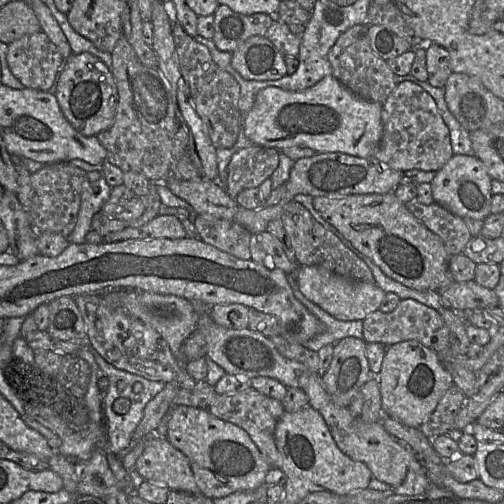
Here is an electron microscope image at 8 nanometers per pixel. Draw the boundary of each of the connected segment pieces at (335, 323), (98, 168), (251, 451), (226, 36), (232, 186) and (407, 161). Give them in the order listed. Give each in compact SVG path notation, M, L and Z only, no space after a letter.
M292 289L295 298L302 303L323 325L321 334L303 344L306 348L318 352L326 345L334 345L345 337L363 339L363 325L361 320L339 320L331 316L315 303L308 300L299 289Z
M73 159L69 163L86 173L77 223L68 237L70 243L83 244L92 229L93 216L101 211L102 206L109 200L112 187L106 181L102 164L92 165L80 159Z
M178 405L169 411L167 439L189 460L202 495L223 498L237 491L251 491L265 482L271 469L255 443L240 427L217 418L206 409Z
M219 5L213 17L214 35L212 41L219 50L229 53L235 51L249 37L265 37L266 31L276 19L263 13L239 14L226 5Z
M252 145L236 151L228 164L228 177L224 187L233 199L243 190L258 188L271 178L279 165L280 151Z
M410 81L396 85L382 106L383 134L374 160L384 167L402 172L422 170L437 172L454 155L449 129L435 100L420 86Z

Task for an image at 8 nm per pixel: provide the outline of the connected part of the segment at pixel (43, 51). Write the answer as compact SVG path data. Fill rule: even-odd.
M41 30L8 45L7 63L12 74L26 88L48 91L65 59Z

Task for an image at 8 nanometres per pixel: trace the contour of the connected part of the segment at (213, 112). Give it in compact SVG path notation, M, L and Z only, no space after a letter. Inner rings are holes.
M173 19L171 24L172 35L175 43L177 63L180 73L188 86L193 105L202 122L206 125L207 133L215 148L231 148L235 145L239 133L243 130L243 117L239 107L240 86L237 81L226 71L217 66L211 57L207 47L198 43L195 38L189 36L182 26Z

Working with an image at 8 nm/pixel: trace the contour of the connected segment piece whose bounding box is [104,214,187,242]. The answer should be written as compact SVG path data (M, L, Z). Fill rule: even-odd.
M164 214L158 215L145 225L114 232L104 239L107 242L117 242L128 239L182 239L185 237L187 233L182 221L174 215Z

